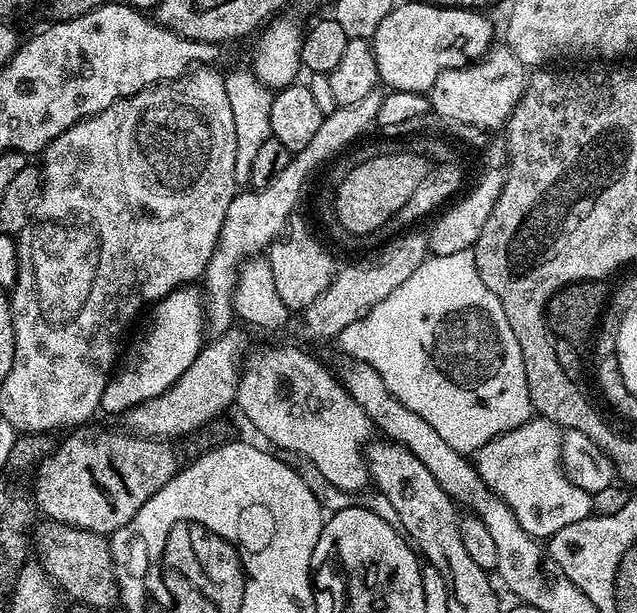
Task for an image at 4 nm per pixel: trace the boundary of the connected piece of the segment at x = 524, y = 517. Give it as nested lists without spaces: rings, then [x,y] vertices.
[[[539,415],[514,431],[506,431],[476,450],[474,464],[486,487],[514,511],[522,531],[537,539],[550,539],[562,527],[593,516],[592,494],[578,487],[564,473],[560,462],[559,425]]]

